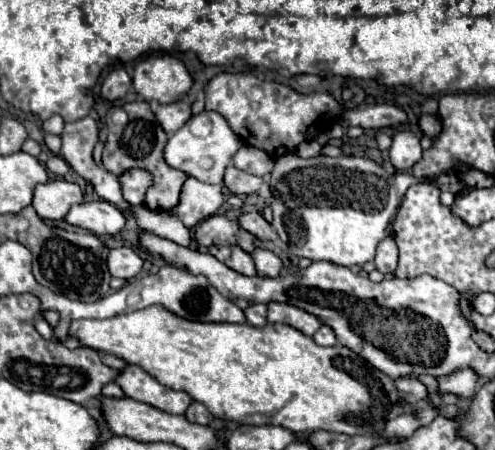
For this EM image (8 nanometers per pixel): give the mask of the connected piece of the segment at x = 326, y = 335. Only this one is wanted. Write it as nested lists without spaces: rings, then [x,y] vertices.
[[[323,325],[315,335],[313,339],[319,343],[319,345],[337,345],[337,339],[335,339],[335,333],[331,331],[331,327]]]

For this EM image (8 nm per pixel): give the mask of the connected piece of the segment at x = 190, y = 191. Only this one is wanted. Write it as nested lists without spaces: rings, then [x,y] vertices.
[[[187,177],[183,191],[179,195],[179,203],[167,211],[169,215],[177,215],[187,229],[193,229],[203,219],[211,217],[223,205],[223,187],[209,185],[197,181],[195,177]]]

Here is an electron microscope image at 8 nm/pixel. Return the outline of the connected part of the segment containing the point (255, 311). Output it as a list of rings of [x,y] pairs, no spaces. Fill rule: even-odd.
[[[255,303],[255,305],[247,307],[245,317],[247,317],[247,321],[249,321],[251,325],[255,325],[255,327],[263,327],[263,325],[267,323],[267,309],[265,309],[261,303]]]

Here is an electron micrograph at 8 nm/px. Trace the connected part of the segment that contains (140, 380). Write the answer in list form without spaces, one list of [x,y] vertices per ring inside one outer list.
[[[127,365],[121,369],[123,375],[115,379],[115,383],[123,389],[123,393],[135,401],[149,403],[161,411],[167,413],[185,413],[185,409],[191,403],[191,397],[185,391],[175,391],[169,389],[161,383],[157,383],[151,375],[147,375],[143,369],[137,365]]]

